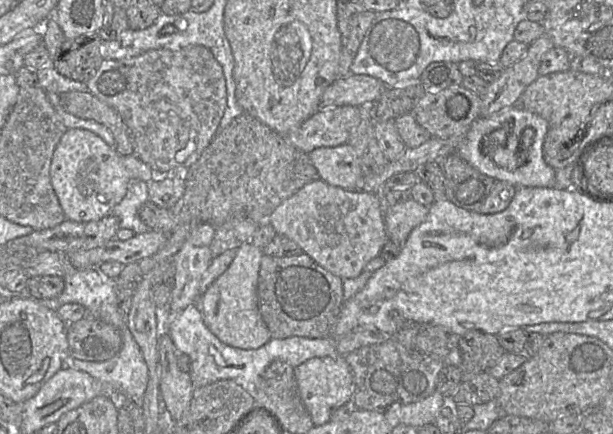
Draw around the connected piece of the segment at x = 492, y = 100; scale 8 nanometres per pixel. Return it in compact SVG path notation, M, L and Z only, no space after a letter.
M542 35L529 45L520 60L505 68L495 81L489 83L486 93L481 95L481 117L516 105L527 87L539 76L542 58L553 47L551 39Z

